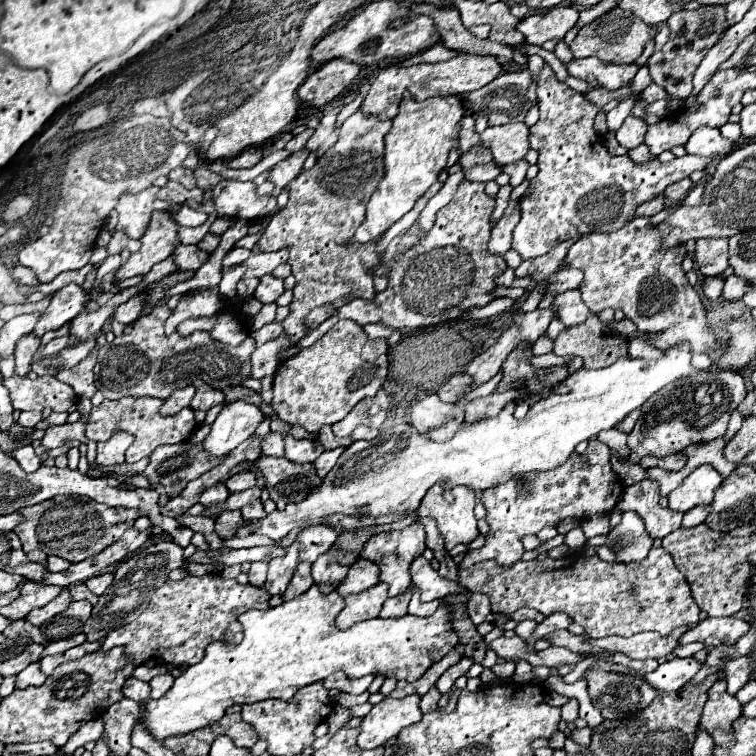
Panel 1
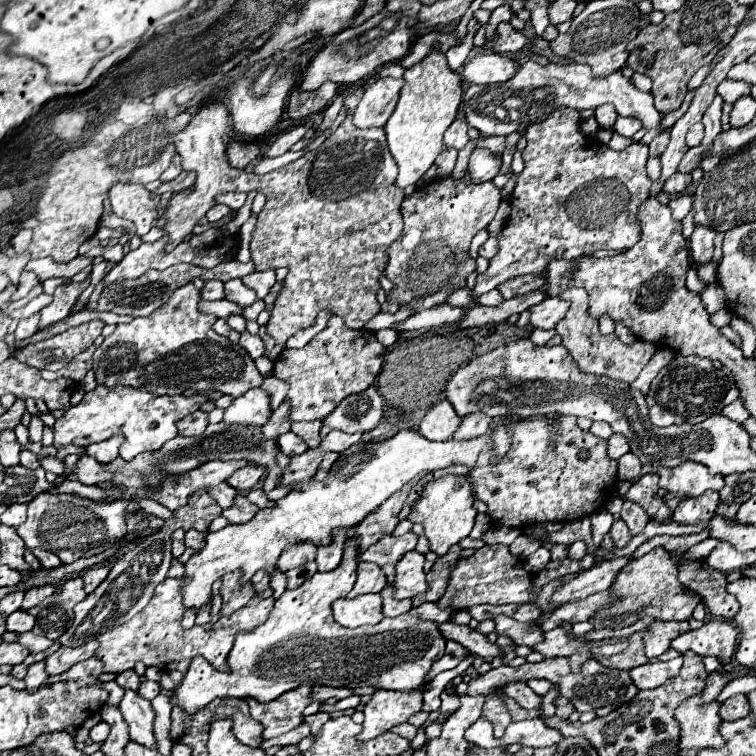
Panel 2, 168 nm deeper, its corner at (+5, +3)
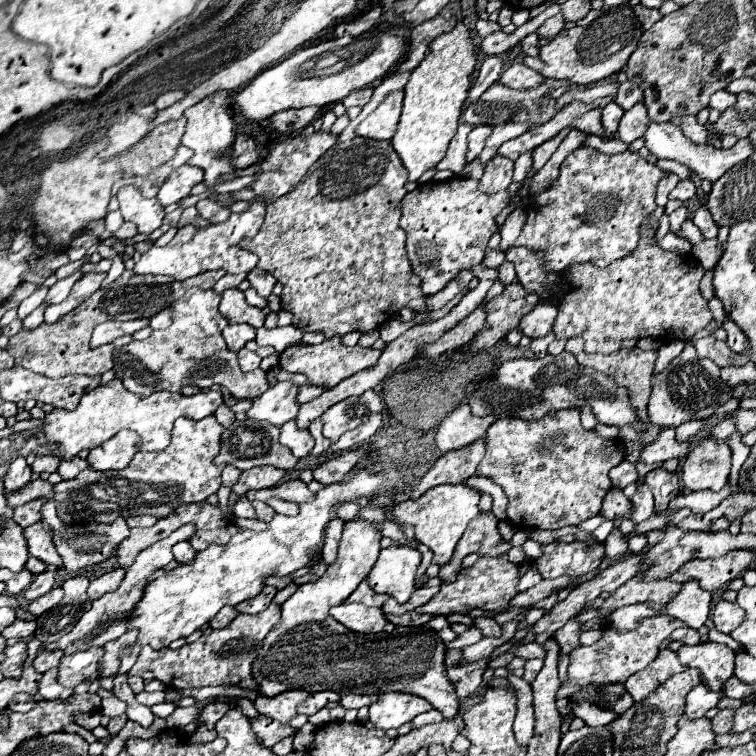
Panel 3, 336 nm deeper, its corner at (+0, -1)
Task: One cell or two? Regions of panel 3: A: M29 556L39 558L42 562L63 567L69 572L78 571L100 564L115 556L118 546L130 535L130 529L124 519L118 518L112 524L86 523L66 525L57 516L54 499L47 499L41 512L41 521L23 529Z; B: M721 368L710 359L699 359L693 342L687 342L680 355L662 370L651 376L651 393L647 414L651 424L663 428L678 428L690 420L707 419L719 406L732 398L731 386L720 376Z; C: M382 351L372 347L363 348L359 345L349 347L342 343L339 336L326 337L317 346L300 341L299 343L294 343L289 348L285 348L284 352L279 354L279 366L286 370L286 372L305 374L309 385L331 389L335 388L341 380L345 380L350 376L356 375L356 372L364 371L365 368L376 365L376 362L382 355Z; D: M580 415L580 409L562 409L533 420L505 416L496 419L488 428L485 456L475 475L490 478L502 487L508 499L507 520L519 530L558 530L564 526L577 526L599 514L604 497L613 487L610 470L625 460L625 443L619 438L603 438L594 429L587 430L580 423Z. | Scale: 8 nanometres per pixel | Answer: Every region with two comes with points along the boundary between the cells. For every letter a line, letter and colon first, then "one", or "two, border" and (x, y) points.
A: two, border (41, 521), (44, 521), (51, 528), (52, 543), (60, 556), (62, 565)
B: one
C: one
D: one

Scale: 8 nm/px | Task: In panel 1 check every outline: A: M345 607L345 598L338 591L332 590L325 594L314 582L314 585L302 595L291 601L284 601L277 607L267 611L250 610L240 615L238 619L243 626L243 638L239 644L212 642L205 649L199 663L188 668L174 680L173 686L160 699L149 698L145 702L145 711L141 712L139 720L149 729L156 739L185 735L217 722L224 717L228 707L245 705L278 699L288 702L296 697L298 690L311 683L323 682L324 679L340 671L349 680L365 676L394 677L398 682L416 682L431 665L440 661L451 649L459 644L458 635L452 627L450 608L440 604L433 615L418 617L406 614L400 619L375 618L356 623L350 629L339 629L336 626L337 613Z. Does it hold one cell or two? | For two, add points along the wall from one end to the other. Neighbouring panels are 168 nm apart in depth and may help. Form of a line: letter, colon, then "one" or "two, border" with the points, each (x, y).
A: one

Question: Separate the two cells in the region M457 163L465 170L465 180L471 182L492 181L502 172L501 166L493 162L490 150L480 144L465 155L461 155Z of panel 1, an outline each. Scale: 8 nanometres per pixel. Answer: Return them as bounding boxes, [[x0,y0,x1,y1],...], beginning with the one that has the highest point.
[[457,144,493,170],[465,162,502,182]]

